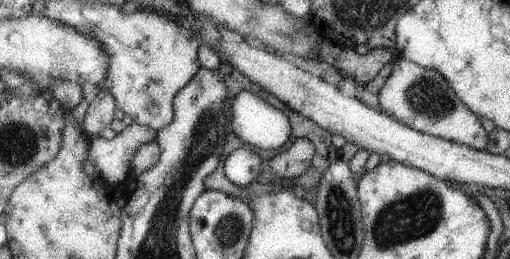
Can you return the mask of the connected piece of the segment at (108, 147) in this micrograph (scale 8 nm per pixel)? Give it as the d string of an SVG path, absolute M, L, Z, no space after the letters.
M131 123L111 140L93 137L87 146L88 157L93 160L95 174L103 177L105 184L116 188L117 184L131 176L130 158L142 145L155 140L152 128Z

